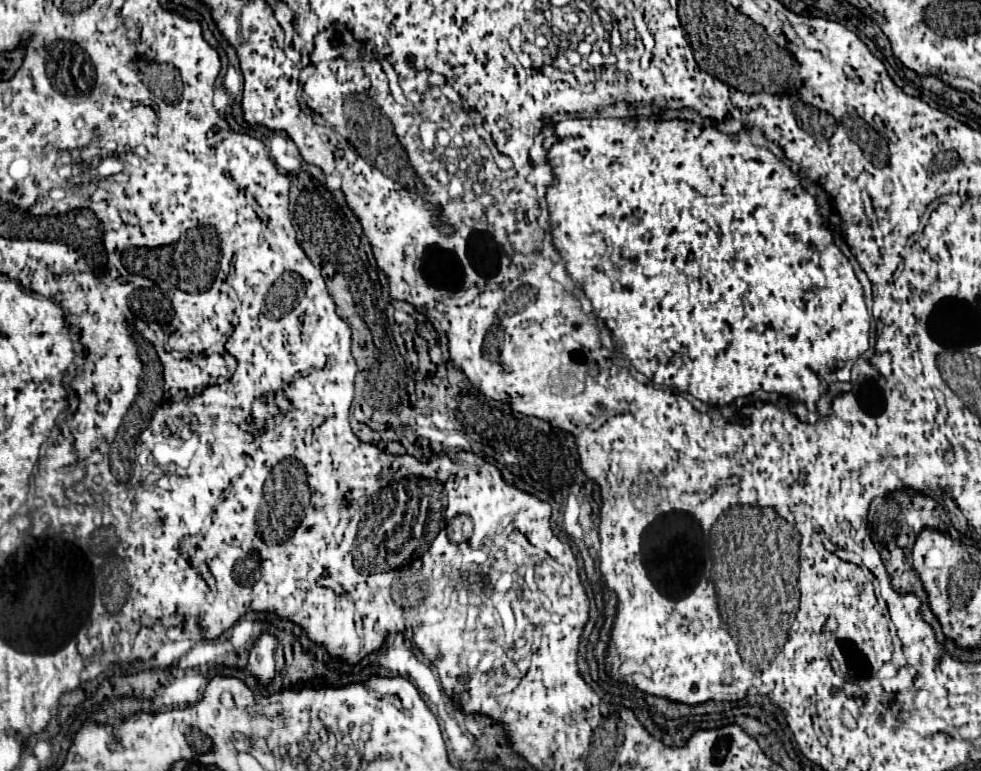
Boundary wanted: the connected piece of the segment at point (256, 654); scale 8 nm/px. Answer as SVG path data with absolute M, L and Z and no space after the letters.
M263 633L249 655L247 669L261 685L269 685L275 677L275 661L273 661L275 647L277 647L277 639L271 637L269 633Z

